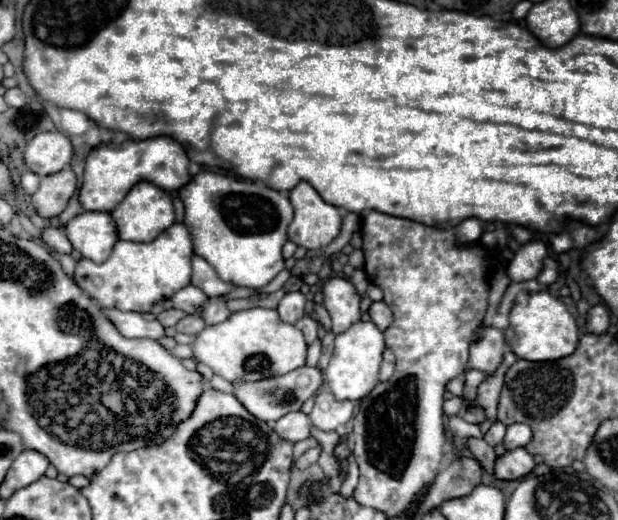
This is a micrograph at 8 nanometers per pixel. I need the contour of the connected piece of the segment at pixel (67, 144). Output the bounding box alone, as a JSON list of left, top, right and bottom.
[25,132,73,176]

